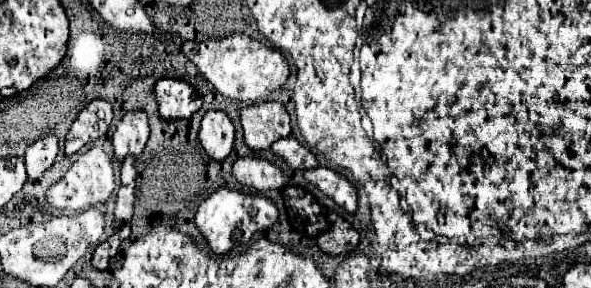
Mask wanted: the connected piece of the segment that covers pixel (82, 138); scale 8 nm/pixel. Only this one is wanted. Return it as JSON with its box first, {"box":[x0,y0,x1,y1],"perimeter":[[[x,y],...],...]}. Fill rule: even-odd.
{"box":[65,100,113,156],"perimeter":[[[93,100],[89,102],[75,118],[69,134],[67,134],[67,140],[65,140],[65,154],[71,156],[75,152],[79,152],[85,144],[101,138],[109,124],[111,124],[111,118],[113,118],[113,110],[111,110],[111,104],[105,102],[105,100]],[[99,112],[105,112],[103,116],[99,116]]]}

